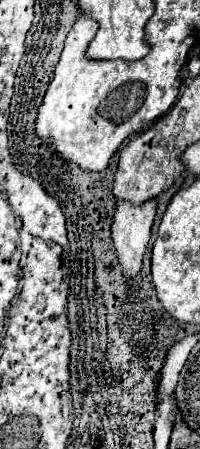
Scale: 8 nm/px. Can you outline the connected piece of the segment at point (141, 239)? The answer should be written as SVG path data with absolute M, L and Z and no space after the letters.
M151 199L141 207L129 203L119 203L115 209L111 239L117 251L119 265L123 269L123 279L133 281L141 271L141 261L145 247L151 237L151 225L155 217L157 201Z

